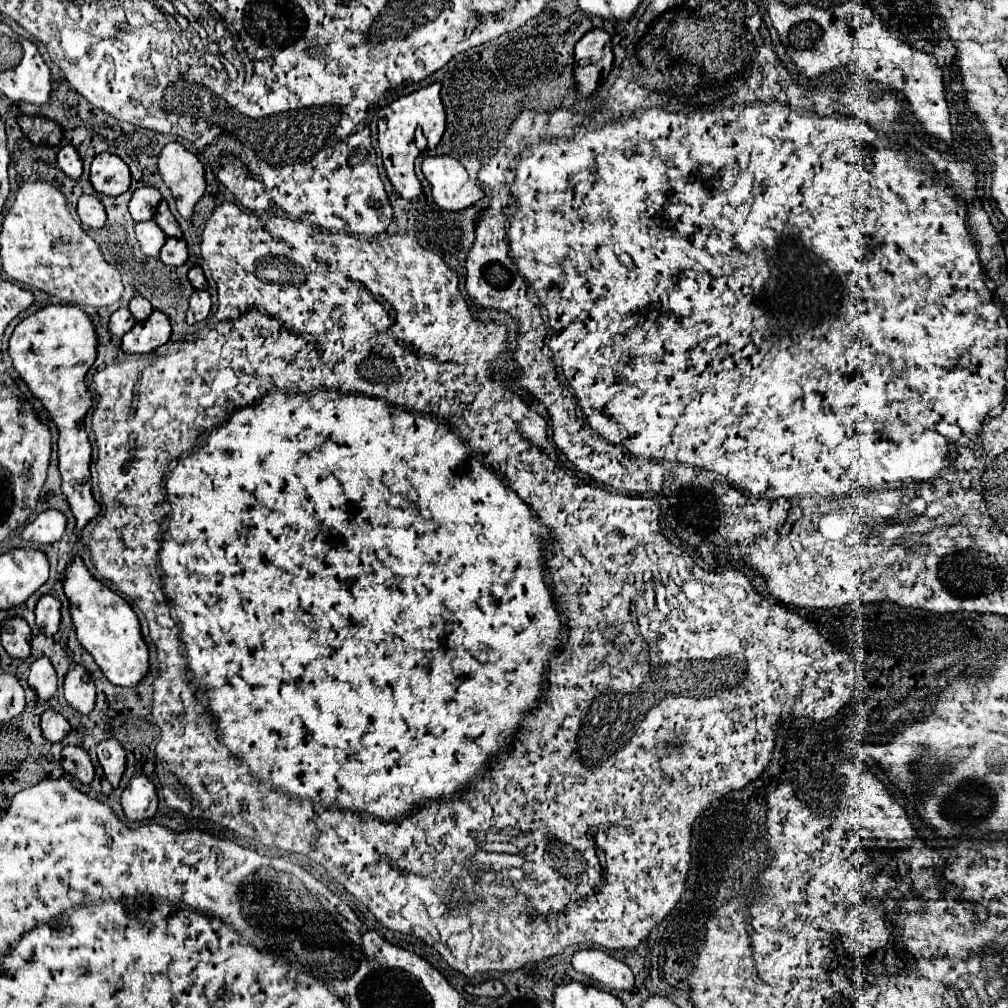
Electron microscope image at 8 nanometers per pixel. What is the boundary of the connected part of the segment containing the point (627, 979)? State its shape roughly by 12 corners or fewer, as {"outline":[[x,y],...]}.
{"outline":[[604,950],[574,952],[572,966],[616,990],[634,986],[632,970]]}

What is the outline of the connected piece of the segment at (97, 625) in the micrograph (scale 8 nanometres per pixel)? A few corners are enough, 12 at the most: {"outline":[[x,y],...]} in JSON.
{"outline":[[80,558],[66,572],[78,640],[116,686],[150,652],[130,604]]}

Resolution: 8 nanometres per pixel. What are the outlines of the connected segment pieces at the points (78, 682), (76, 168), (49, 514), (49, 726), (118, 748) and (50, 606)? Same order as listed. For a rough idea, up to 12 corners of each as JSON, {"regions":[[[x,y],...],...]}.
{"regions":[[[72,666],[64,698],[80,714],[90,714],[96,688],[88,670]],[[74,146],[58,152],[58,166],[70,178],[82,176],[82,158]],[[44,510],[24,528],[22,538],[38,544],[60,540],[66,516]],[[56,710],[42,714],[42,734],[60,742],[70,732],[68,720]],[[114,738],[98,744],[100,760],[110,784],[118,788],[126,750]],[[40,596],[36,624],[46,636],[58,632],[60,600]]]}

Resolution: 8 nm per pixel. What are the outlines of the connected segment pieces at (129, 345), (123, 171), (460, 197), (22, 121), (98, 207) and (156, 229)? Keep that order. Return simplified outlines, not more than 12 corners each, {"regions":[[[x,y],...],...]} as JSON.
{"regions":[[[154,310],[122,336],[122,350],[152,352],[170,338],[170,320]],[[98,154],[90,182],[100,194],[120,196],[130,170],[116,154]],[[450,156],[424,158],[434,202],[462,210],[484,198]],[[18,116],[34,144],[56,146],[62,128],[44,116]],[[82,194],[78,216],[90,228],[102,228],[106,212],[96,196]],[[154,220],[136,224],[142,252],[156,258],[166,234]]]}

